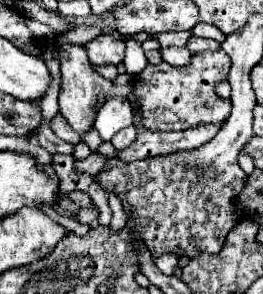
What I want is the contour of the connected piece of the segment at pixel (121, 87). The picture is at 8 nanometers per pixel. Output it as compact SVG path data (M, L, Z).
M62 44L60 48L60 68L62 68L62 82L60 82L60 114L66 118L66 122L72 126L72 130L78 136L84 136L90 128L94 128L96 120L96 104L100 100L112 100L112 98L124 98L132 90L132 76L122 74L116 80L102 78L96 68L88 62L84 46L74 44Z

